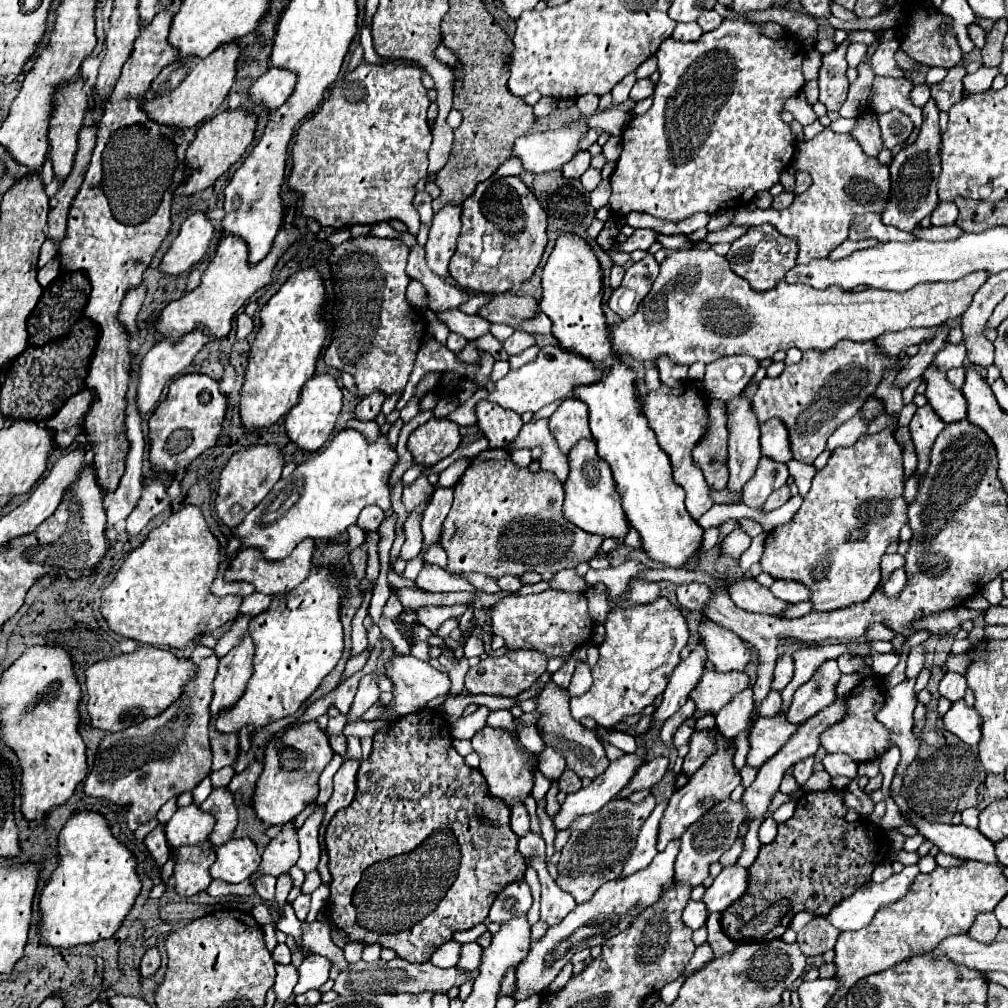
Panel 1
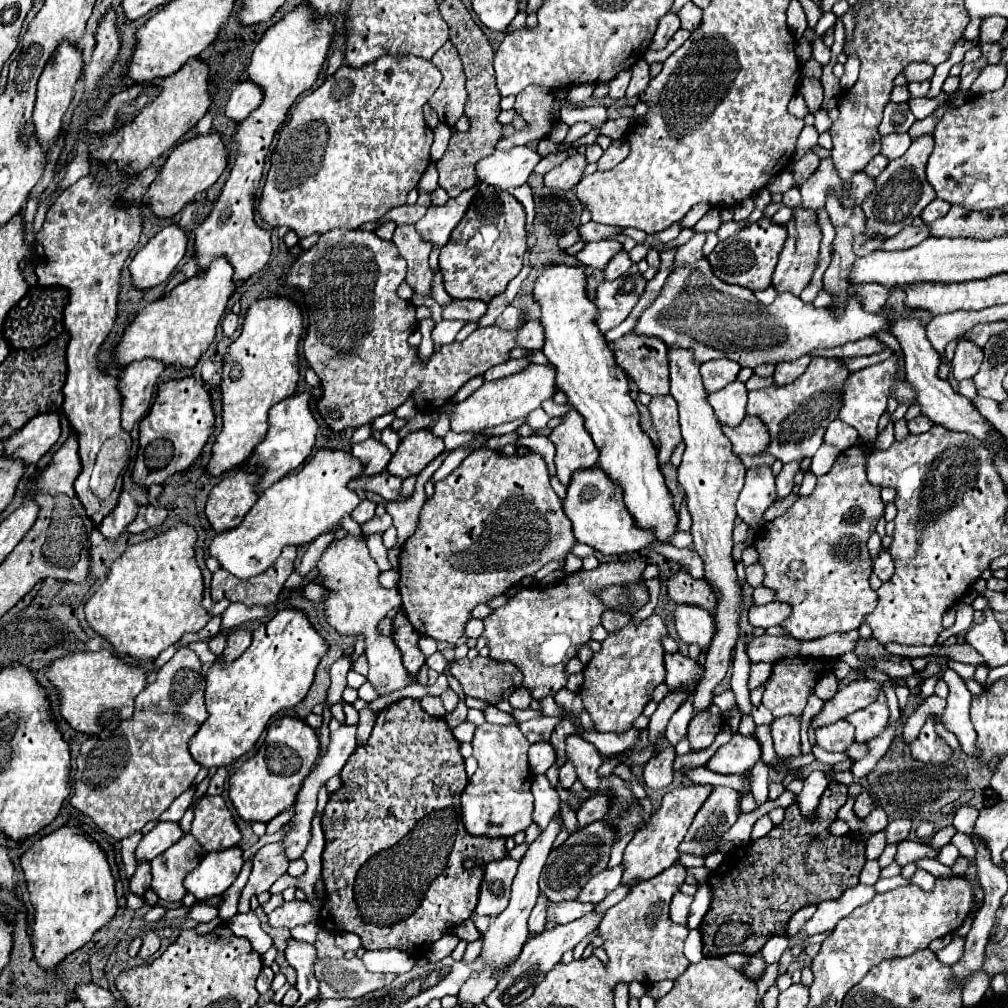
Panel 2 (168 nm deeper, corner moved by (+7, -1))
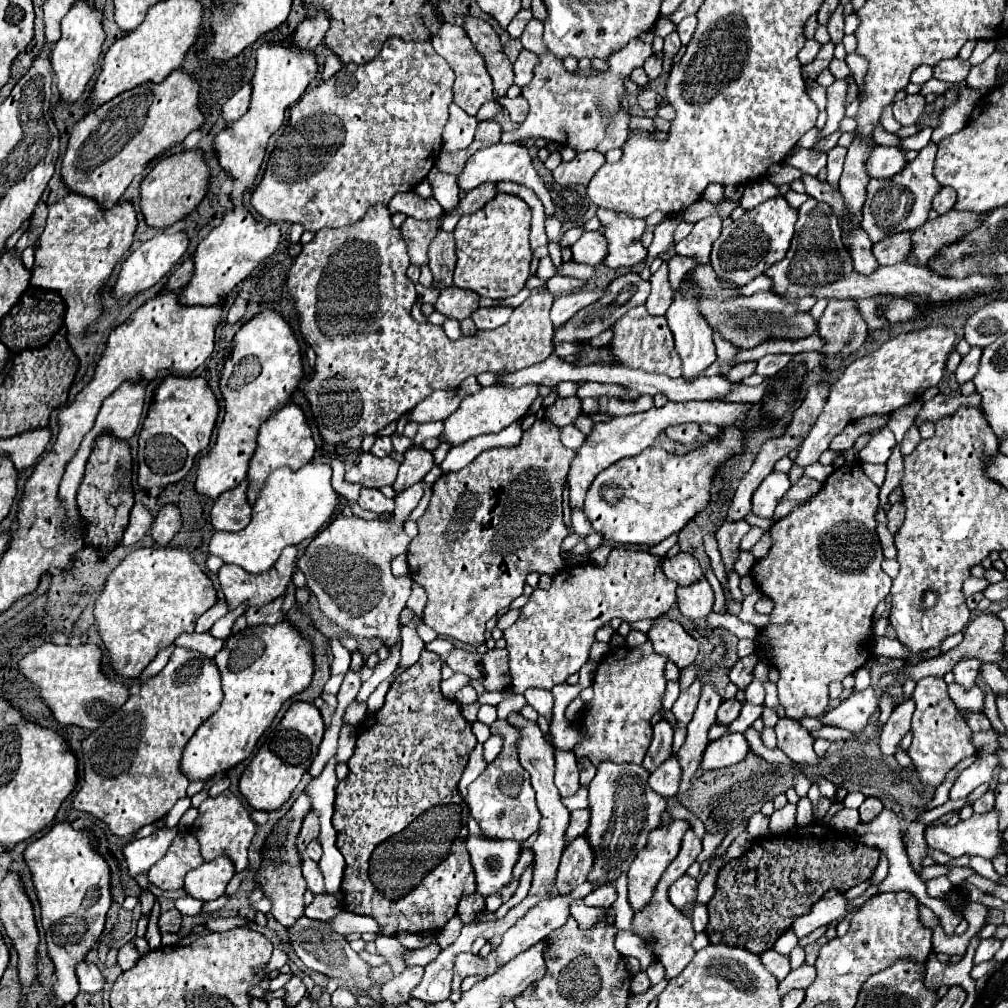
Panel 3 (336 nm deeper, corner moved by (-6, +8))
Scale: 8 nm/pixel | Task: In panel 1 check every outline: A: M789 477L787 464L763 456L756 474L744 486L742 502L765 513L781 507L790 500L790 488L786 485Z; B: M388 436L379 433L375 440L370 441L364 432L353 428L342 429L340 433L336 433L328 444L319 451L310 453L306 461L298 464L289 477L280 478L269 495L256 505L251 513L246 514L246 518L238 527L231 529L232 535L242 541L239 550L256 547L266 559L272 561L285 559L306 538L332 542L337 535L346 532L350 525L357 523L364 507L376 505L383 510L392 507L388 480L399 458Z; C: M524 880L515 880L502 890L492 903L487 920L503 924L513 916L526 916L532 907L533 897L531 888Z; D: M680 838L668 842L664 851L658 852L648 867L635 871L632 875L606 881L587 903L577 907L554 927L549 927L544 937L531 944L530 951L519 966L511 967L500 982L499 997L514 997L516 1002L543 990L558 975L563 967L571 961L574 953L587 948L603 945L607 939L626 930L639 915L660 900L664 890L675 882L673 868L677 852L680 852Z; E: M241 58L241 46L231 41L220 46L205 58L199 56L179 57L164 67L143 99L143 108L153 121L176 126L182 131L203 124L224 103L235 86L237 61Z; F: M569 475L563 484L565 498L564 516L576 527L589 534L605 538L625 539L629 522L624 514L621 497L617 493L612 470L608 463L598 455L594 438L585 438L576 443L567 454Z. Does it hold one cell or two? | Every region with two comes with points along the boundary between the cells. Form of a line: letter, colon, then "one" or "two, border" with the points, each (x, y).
A: two, border (785, 485), (774, 490), (761, 507)
B: one
C: one
D: two, border (518, 966), (515, 971), (516, 989), (513, 993), (514, 996)
E: one
F: one

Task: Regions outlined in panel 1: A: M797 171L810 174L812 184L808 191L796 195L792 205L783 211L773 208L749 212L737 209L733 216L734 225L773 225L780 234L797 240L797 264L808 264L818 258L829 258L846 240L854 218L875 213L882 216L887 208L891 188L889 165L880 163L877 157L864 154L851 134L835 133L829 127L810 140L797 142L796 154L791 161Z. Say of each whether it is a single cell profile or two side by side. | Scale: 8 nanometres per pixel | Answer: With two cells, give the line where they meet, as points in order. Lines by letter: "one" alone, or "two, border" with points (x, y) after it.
A: one

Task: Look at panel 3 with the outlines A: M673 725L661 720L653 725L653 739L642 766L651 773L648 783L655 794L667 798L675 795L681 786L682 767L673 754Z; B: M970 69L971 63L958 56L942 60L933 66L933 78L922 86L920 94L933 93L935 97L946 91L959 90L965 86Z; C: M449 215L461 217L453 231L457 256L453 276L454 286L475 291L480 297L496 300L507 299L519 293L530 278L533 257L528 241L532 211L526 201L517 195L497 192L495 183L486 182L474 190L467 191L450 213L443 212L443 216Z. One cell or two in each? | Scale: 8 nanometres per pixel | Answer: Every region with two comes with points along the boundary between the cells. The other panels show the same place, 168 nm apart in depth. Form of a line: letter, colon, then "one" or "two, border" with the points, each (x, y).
A: two, border (672, 754), (661, 763), (651, 773)
B: two, border (933, 78), (950, 82), (964, 80)
C: two, border (497, 192), (490, 200), (470, 215), (461, 218)

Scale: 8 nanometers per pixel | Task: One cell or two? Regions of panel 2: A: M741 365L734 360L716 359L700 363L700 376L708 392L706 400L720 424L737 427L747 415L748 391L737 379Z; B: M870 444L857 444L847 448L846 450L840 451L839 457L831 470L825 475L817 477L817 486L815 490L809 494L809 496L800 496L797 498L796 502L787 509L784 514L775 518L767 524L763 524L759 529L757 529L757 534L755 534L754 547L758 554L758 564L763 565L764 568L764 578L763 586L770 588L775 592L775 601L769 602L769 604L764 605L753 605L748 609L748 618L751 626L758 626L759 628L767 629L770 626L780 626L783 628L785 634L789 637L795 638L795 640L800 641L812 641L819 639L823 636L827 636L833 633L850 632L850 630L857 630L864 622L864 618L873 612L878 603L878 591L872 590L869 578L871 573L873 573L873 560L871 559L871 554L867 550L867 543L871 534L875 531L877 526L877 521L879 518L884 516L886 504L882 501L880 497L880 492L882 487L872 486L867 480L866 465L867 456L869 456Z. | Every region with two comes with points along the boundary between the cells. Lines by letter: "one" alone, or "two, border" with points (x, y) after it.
A: two, border (736, 379), (719, 390), (708, 393)
B: two, border (775, 601), (782, 601), (789, 607), (788, 614), (780, 624)

